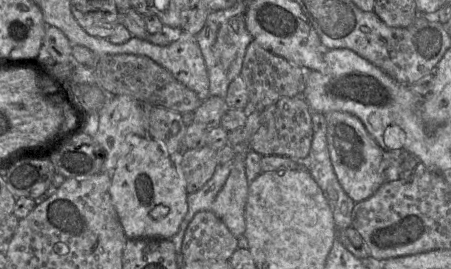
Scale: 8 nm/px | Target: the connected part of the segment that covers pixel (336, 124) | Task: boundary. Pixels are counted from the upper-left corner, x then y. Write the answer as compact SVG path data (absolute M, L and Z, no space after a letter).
M342 111L324 115L330 158L338 181L355 203L364 201L386 181L383 171L384 151L356 116Z

